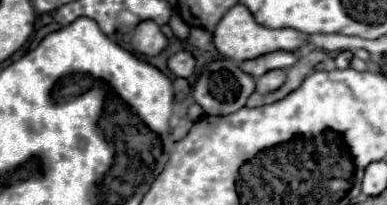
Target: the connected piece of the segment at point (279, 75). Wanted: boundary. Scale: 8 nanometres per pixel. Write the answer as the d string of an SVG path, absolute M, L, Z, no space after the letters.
M270 70L268 74L264 74L256 80L256 90L260 94L270 94L270 92L278 90L284 82L286 82L286 70Z

